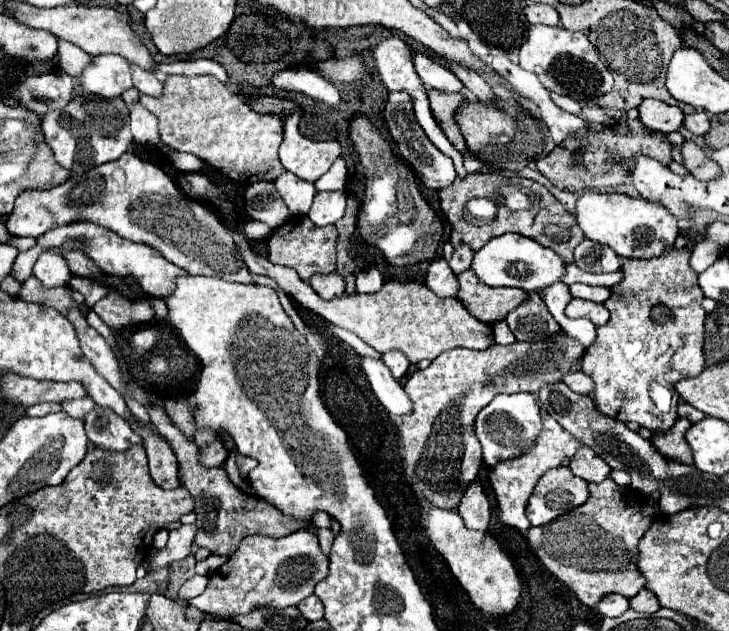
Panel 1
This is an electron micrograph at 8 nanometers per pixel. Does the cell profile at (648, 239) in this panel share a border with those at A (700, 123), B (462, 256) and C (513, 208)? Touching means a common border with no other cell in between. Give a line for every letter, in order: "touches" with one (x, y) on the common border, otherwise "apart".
A: apart
B: apart
C: touches (579, 226)

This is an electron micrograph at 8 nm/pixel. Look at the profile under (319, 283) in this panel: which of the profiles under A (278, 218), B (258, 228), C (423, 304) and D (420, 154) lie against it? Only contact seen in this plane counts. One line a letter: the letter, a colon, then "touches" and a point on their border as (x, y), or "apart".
A: apart
B: apart
C: touches (321, 296)
D: apart

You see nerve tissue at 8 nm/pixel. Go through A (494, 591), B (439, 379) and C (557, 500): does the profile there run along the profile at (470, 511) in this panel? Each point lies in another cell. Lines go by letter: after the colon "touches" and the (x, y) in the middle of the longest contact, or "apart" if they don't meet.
A: touches (466, 524)
B: touches (463, 492)
C: apart

